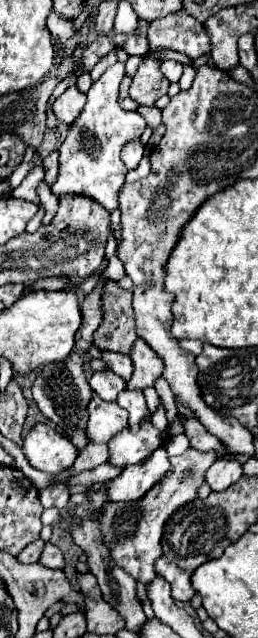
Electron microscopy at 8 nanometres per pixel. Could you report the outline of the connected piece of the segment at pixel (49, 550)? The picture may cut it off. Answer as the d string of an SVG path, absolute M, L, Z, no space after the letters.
M50 542L46 543L45 551L42 552L39 562L47 568L59 568L59 570L65 568L65 558L62 552Z

